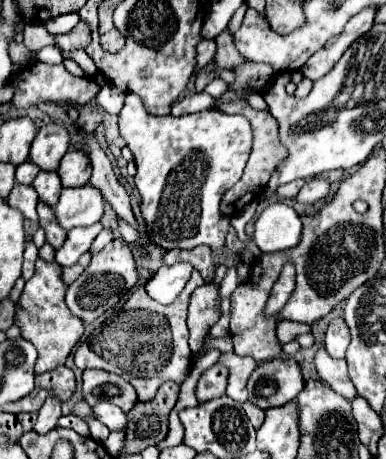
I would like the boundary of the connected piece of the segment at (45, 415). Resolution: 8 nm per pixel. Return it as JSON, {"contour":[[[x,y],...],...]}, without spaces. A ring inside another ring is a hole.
{"contour":[[[48,397],[48,401],[42,405],[42,409],[38,411],[38,421],[34,425],[34,431],[38,435],[46,435],[48,431],[52,431],[58,425],[62,411],[60,411],[60,401],[56,401],[56,397]]]}

